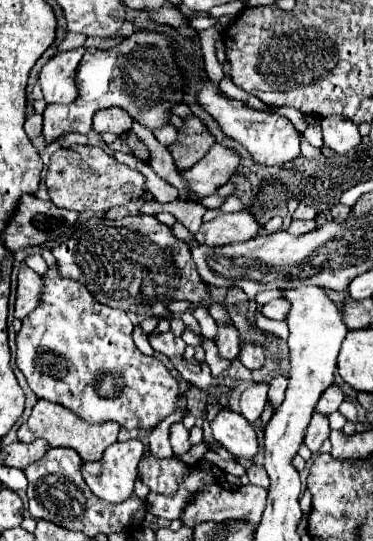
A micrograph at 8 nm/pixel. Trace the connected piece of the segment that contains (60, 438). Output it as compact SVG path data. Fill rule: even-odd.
M37 401L37 405L33 407L31 417L19 427L17 437L23 443L31 443L35 439L45 439L51 447L71 447L75 449L83 461L95 461L103 455L103 451L117 441L119 435L119 423L101 423L101 425L89 425L85 423L81 417L77 417L73 411L65 409L63 405L51 403L51 401Z

